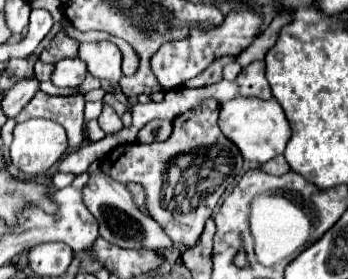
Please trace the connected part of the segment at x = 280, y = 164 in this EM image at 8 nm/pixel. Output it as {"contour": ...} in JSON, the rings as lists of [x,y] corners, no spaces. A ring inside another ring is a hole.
{"contour":[[[277,155],[277,157],[273,157],[271,161],[259,165],[259,169],[265,171],[265,173],[271,173],[271,175],[283,175],[283,173],[289,171],[289,165],[287,165],[287,161],[285,161],[281,155]]]}

